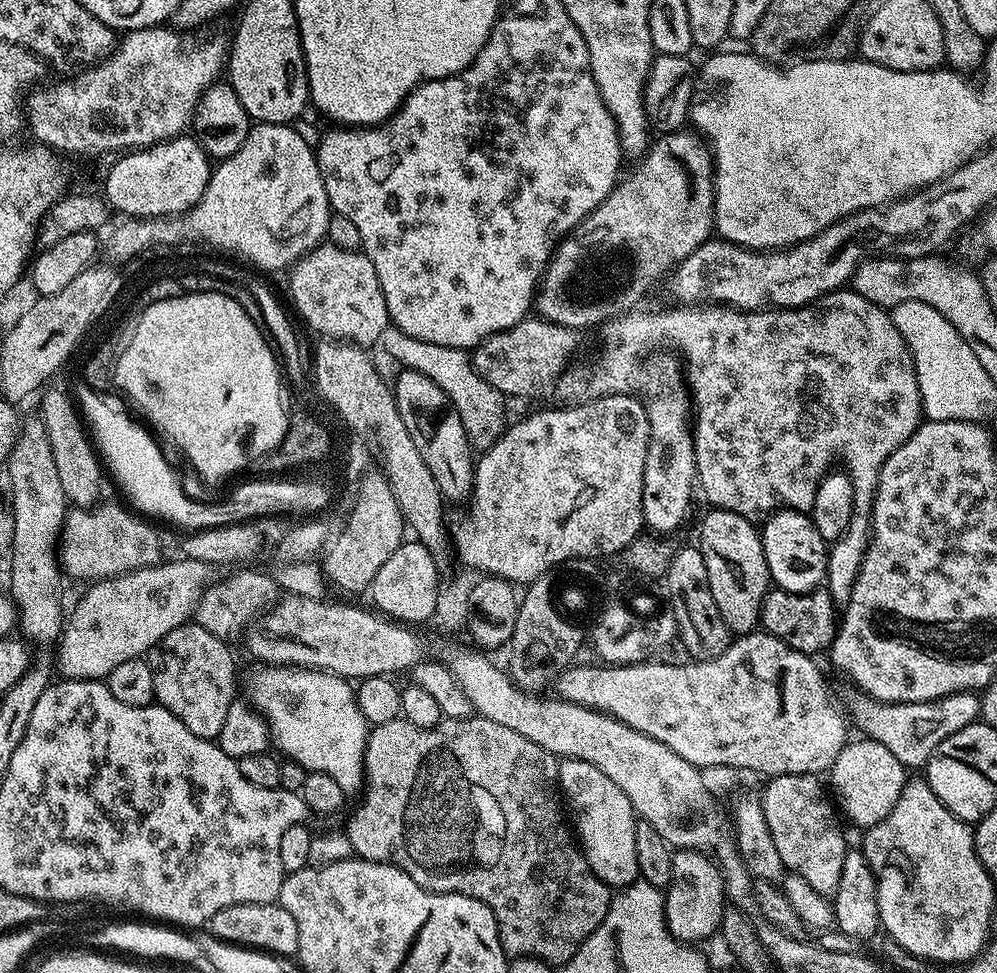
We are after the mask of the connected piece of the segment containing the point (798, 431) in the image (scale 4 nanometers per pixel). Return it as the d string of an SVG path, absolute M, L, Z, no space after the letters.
M837 290L835 292L828 292L822 299L816 300L812 304L807 304L801 308L774 308L771 310L761 310L758 312L745 312L739 308L730 308L727 306L721 306L719 304L706 304L703 306L675 306L669 312L640 312L641 310L633 310L631 312L625 312L623 316L618 316L614 320L609 320L607 324L603 325L602 332L604 332L604 349L600 352L600 357L597 358L596 364L592 364L589 368L576 369L573 373L568 372L560 380L560 390L564 394L568 402L576 401L583 402L585 400L597 400L603 396L622 396L633 391L632 389L632 367L635 366L636 360L643 361L655 348L660 348L665 344L668 348L677 348L681 352L679 355L682 357L683 363L686 365L686 383L688 391L690 393L691 403L694 405L694 446L696 447L696 478L698 481L699 491L704 491L704 496L709 500L709 505L712 508L721 508L722 510L730 510L734 514L738 514L742 518L753 522L763 522L768 519L769 516L774 512L781 510L791 510L794 512L803 512L805 514L811 513L812 507L814 506L814 494L818 494L818 486L822 482L824 475L833 467L832 464L835 460L841 460L843 471L847 472L849 478L852 480L852 485L856 491L856 514L850 518L850 526L845 530L840 539L835 541L831 545L828 553L828 565L824 571L826 577L826 587L828 592L831 594L833 600L837 602L846 602L850 598L852 593L852 587L854 582L858 578L858 570L862 566L862 558L866 554L868 549L868 537L872 530L872 506L876 502L876 487L878 486L878 478L880 477L880 471L882 466L886 462L886 458L890 458L894 454L894 450L898 450L898 446L902 446L902 442L906 442L906 438L910 438L910 434L914 434L914 430L920 427L922 423L922 417L924 416L924 407L920 405L920 391L918 390L918 378L916 377L916 371L914 370L914 362L912 361L912 351L909 350L908 344L902 338L902 334L898 334L898 326L894 326L891 315L885 309L880 308L874 302L870 302L866 298L862 298L862 294L851 290Z

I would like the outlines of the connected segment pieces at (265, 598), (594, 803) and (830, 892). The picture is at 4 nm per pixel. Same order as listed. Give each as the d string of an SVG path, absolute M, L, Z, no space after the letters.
M252 566L229 571L232 573L225 580L220 578L209 584L196 605L195 619L206 630L210 630L210 634L220 637L225 642L231 641L231 636L243 637L282 596L282 589L275 575L267 576L264 572L255 572L248 567Z
M564 758L559 761L559 766L560 790L590 870L594 870L594 874L598 874L598 878L613 890L627 888L640 875L634 847L638 817L630 798L626 798L626 794L622 794L622 790L618 790L602 770L598 770L598 766L590 766L590 762Z
M815 775L771 777L765 783L768 785L762 791L762 799L766 822L770 826L770 834L774 834L774 846L785 869L806 878L814 890L832 898L838 890L838 878L842 878L846 845L844 832L839 828L841 817L816 780L819 779Z

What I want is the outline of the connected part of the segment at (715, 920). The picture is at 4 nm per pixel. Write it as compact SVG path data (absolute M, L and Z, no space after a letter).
M685 846L673 851L670 882L664 892L664 913L670 934L683 944L699 945L699 940L708 940L719 933L725 907L724 873L720 865L708 853L694 848Z

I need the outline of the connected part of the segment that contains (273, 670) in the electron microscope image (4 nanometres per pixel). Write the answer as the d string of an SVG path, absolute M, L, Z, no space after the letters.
M287 665L255 667L245 680L243 677L242 692L248 703L264 715L275 751L298 762L309 773L330 774L345 794L359 793L363 787L364 750L370 725L358 709L355 687L331 672Z

